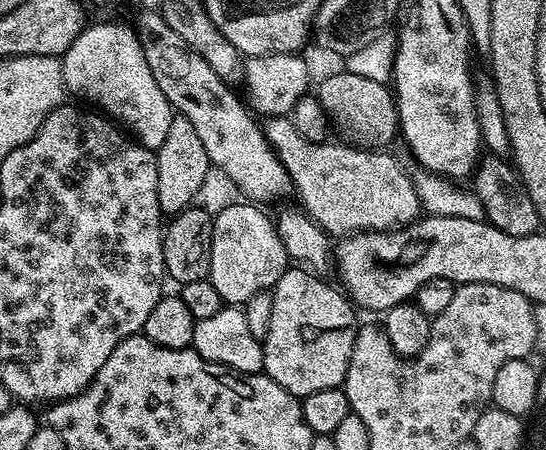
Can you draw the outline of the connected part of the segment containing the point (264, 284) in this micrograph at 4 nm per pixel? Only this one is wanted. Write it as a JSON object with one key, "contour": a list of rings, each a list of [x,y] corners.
{"contour":[[[238,201],[213,215],[211,238],[211,274],[213,289],[221,293],[224,304],[245,305],[249,297],[271,291],[278,279],[289,270],[287,250],[275,229],[272,216],[251,201]]]}

